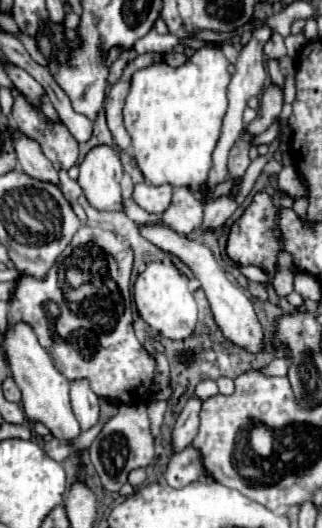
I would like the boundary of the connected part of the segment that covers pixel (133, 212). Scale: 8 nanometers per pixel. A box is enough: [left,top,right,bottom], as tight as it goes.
[123,198,161,222]

